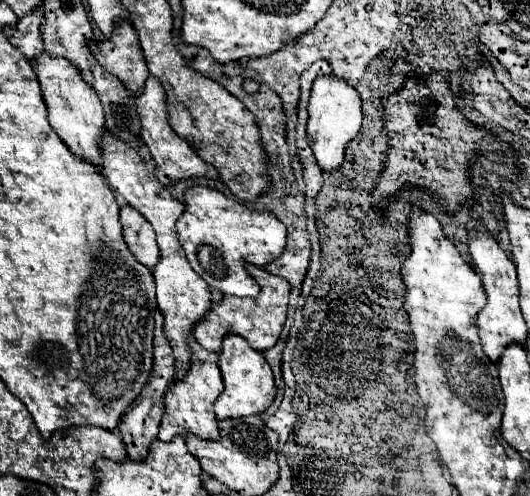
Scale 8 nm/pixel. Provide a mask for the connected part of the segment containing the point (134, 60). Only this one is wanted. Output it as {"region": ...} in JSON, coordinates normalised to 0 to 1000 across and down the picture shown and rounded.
{"region":[[[232,40],[221,44],[209,77],[194,85],[172,85],[172,101],[179,101],[179,117],[187,117],[187,125],[209,141],[209,149],[221,149],[221,157],[228,157],[228,165],[251,190],[270,185],[281,141],[274,133],[258,69],[251,73],[247,48]]]}

